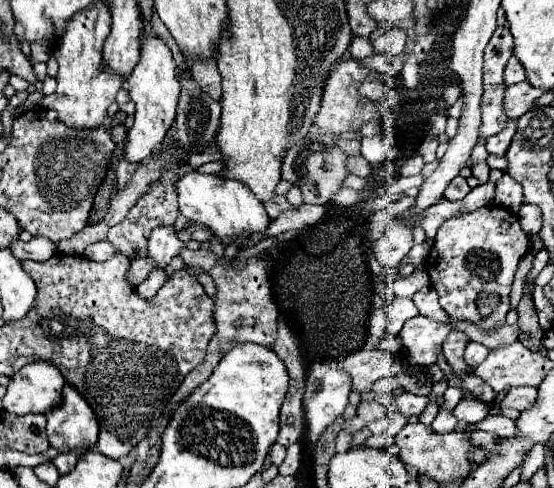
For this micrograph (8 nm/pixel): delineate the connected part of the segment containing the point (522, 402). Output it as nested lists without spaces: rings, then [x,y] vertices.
[[[520,386],[520,388],[512,388],[504,400],[502,400],[502,408],[516,408],[516,410],[524,410],[524,408],[530,408],[534,402],[536,402],[536,396],[538,396],[538,390],[536,388],[530,388],[530,386]]]

